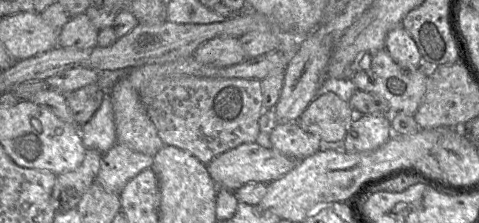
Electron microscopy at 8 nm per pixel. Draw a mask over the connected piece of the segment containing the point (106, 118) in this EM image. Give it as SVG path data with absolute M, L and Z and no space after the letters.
M105 93L100 107L91 119L80 127L79 134L86 150L97 150L102 155L117 142L110 93Z

